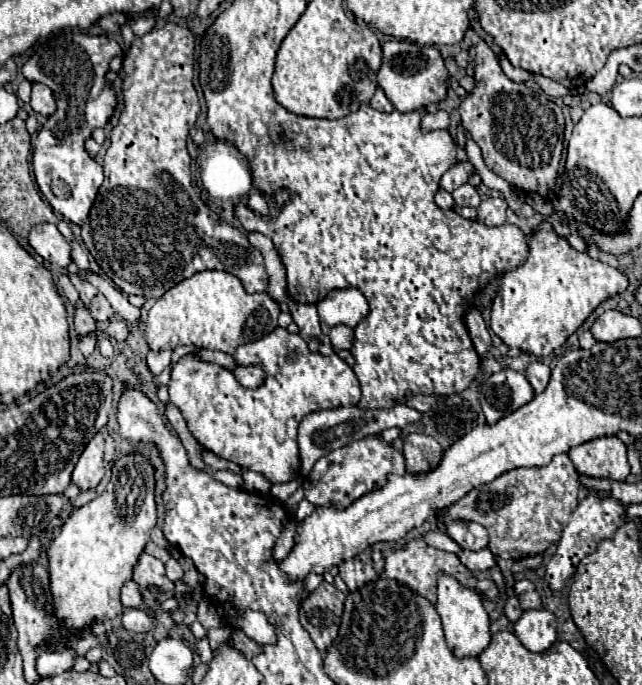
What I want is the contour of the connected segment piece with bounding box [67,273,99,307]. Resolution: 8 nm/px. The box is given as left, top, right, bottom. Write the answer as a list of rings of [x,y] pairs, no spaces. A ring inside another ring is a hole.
[[[67,273],[69,275],[69,279],[71,279],[71,283],[75,285],[75,289],[79,291],[79,295],[81,295],[81,301],[89,307],[89,301],[99,293],[91,283],[87,283],[87,281],[83,281],[79,275],[75,275],[75,273]]]

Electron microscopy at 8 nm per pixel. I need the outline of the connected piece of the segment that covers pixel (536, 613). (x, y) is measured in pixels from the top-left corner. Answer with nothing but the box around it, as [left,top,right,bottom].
[515,609,555,653]

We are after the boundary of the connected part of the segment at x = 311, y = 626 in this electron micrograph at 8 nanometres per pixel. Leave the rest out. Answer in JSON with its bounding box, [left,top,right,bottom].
[299,581,345,653]

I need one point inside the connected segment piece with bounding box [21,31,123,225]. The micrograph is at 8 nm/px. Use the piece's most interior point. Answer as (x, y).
(73, 65)

